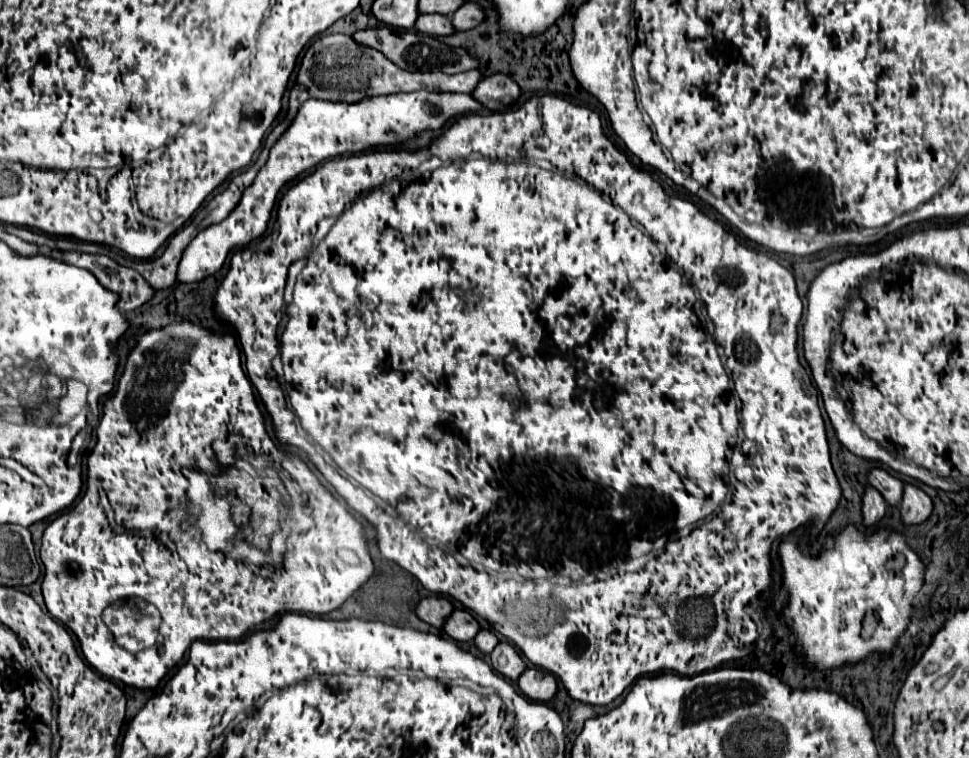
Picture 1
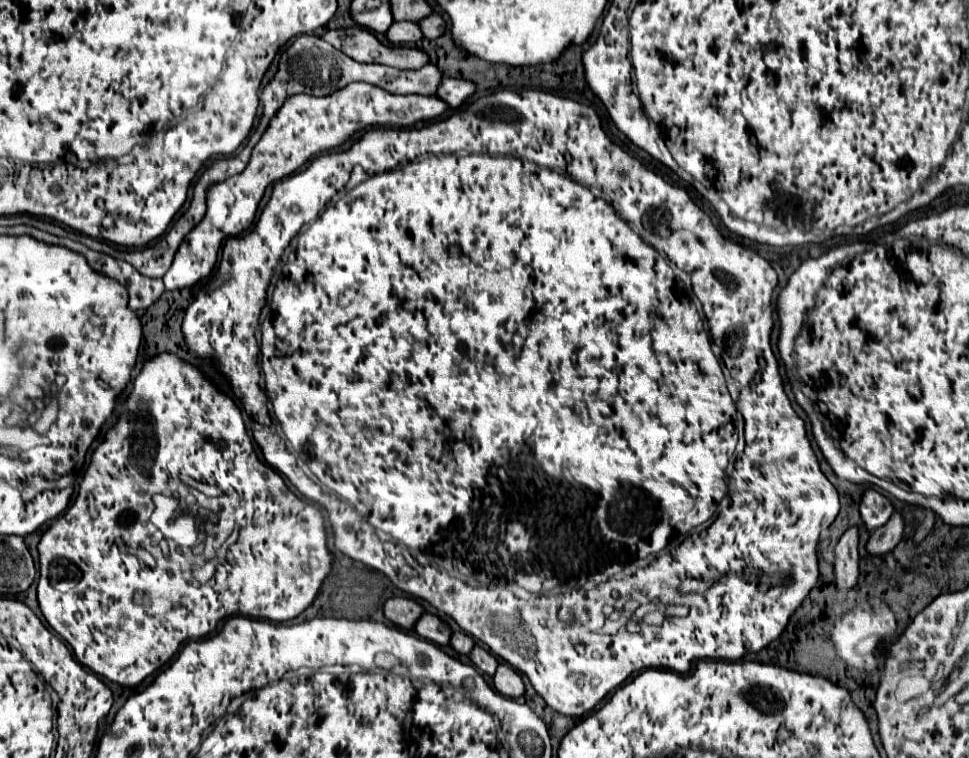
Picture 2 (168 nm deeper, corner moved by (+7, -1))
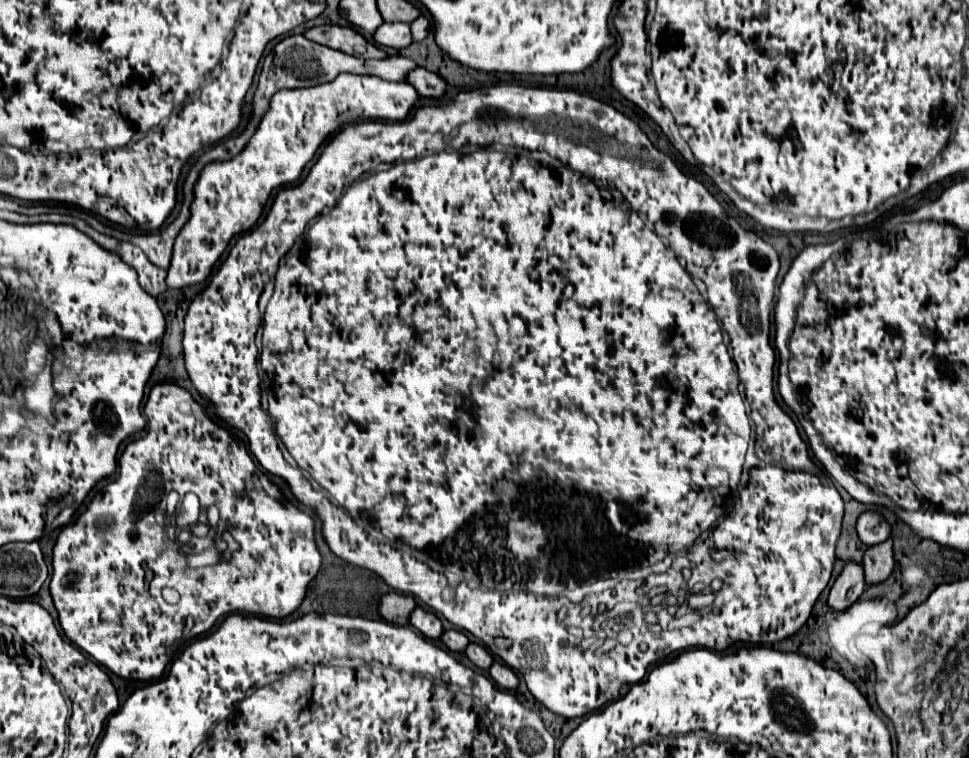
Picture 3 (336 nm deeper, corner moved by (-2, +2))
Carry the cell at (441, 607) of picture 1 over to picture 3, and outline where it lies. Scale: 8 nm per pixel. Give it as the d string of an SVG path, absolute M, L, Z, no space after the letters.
M387 593L379 599L379 615L395 625L407 625L409 623L409 615L415 609L415 601L409 595L403 593Z

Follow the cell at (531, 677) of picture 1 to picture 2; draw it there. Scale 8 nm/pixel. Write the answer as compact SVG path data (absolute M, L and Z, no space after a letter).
M504 662L498 666L498 670L494 674L494 686L500 694L504 694L508 698L520 698L526 692L522 676L512 666L508 666Z

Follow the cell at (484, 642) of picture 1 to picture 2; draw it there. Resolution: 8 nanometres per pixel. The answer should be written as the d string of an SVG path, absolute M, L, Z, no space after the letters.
M454 632L452 634L452 640L450 640L450 646L458 652L458 654L470 654L472 648L474 648L474 638L470 638L466 632Z

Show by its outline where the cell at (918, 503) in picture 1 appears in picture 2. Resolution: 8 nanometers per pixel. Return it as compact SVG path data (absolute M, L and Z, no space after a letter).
M894 512L884 526L872 532L866 548L870 554L886 554L902 540L902 536L904 536L904 516L900 512Z

